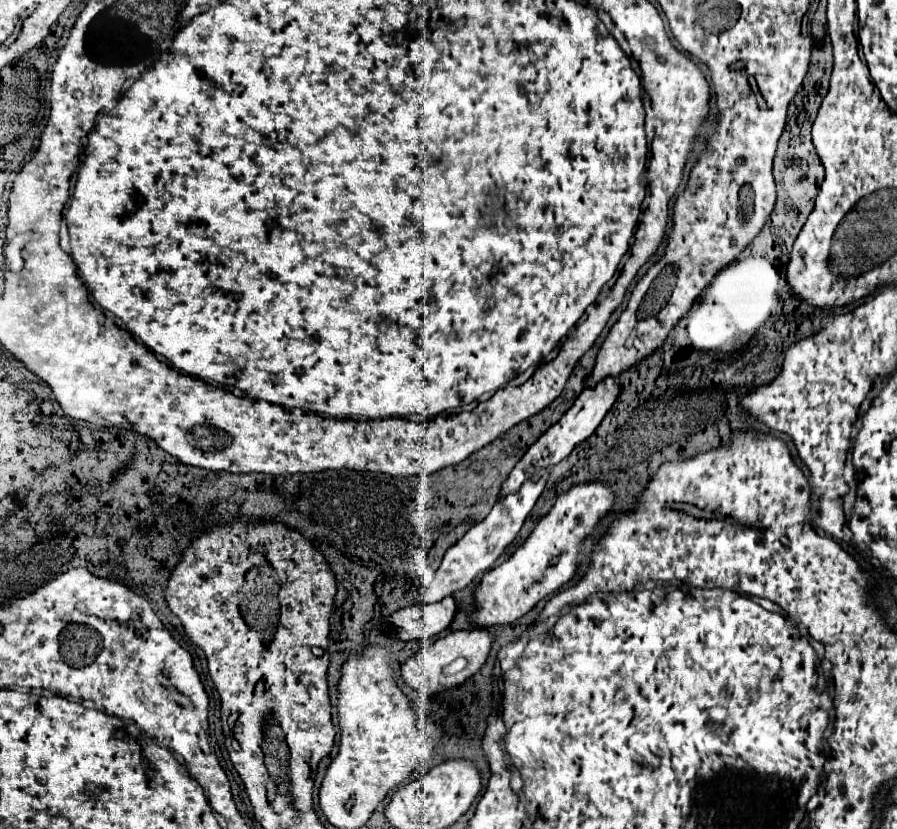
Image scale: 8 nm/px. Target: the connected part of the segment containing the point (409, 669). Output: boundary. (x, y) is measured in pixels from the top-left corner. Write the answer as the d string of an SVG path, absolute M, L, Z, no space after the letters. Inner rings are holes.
M462 630L462 632L450 632L446 634L444 638L436 640L430 648L410 656L402 666L400 666L400 676L404 680L406 686L414 688L420 696L434 696L434 694L440 694L442 690L448 690L452 686L458 686L462 684L466 678L470 678L474 672L480 670L480 666L486 662L488 658L488 652L490 652L490 646L492 646L492 636L488 634L488 630ZM458 656L464 656L468 666L454 674L454 676L442 676L442 666L450 664L452 660L456 660Z

